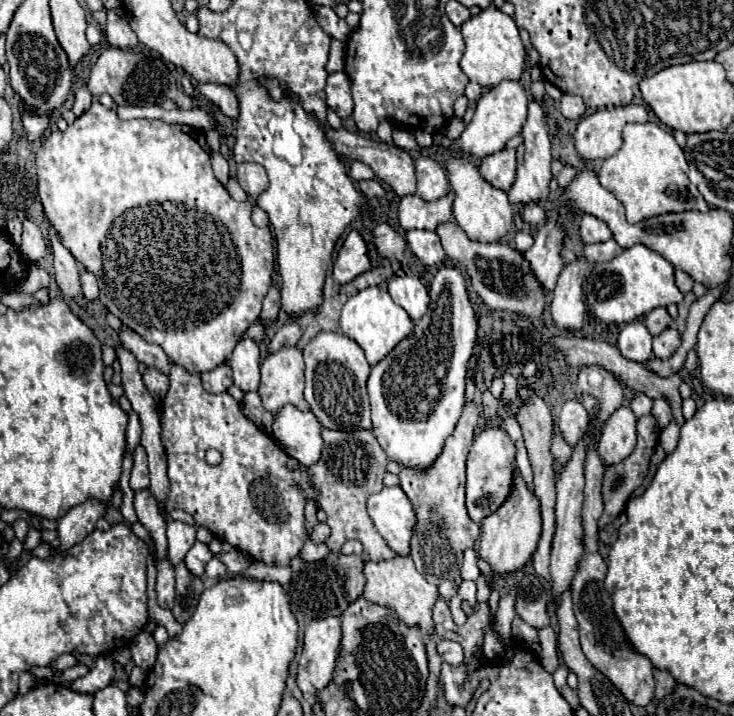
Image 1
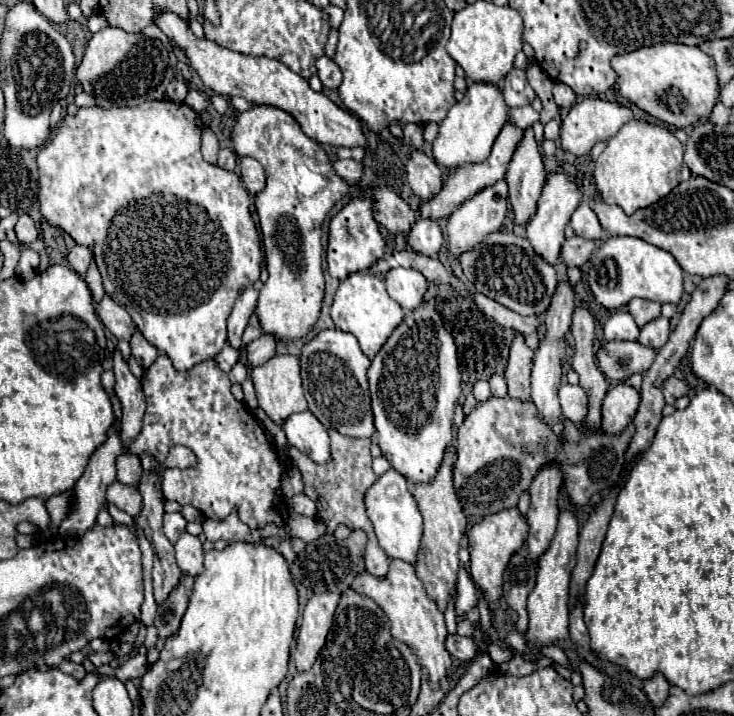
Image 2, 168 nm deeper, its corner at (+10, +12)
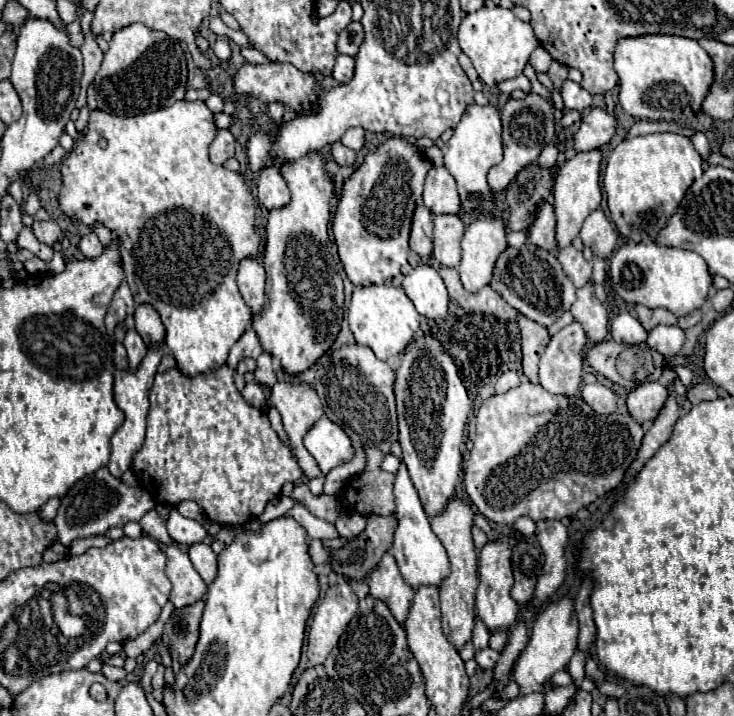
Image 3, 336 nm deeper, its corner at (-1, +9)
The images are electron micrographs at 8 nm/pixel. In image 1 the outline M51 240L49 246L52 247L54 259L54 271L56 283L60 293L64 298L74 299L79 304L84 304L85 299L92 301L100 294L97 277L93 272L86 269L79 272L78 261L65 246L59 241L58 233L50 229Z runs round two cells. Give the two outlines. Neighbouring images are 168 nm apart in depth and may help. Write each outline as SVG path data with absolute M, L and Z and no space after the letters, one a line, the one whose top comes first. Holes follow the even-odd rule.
M50 229L51 240L49 246L52 247L54 259L54 271L56 283L60 293L64 298L74 299L79 304L84 304L84 297L80 285L80 272L77 268L78 261L65 246L59 241L58 233Z
M86 269L80 272L80 285L84 299L92 301L99 296L100 288L93 272L88 272Z

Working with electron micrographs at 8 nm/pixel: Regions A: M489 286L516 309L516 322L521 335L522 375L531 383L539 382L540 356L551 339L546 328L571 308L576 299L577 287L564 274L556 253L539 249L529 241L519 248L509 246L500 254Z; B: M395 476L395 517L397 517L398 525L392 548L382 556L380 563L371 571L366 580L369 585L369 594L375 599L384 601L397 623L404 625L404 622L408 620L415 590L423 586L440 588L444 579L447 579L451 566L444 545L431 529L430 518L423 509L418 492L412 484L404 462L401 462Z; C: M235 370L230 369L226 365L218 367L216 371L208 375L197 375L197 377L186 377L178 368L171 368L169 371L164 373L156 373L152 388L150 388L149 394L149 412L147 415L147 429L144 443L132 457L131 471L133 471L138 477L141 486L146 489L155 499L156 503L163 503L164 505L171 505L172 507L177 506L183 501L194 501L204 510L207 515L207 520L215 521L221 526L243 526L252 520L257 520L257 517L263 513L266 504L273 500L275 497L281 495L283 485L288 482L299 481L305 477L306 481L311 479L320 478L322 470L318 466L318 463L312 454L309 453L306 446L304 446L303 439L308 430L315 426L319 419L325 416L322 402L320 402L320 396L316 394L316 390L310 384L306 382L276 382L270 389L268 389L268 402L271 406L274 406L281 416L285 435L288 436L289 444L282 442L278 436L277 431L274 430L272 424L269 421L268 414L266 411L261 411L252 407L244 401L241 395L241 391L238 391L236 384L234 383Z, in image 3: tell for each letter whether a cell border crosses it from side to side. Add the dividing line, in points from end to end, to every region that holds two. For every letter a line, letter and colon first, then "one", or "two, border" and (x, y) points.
A: two, border (517, 313), (520, 312), (545, 328)
B: two, border (390, 551), (402, 578), (415, 589)
C: two, border (289, 444), (290, 451), (304, 476)

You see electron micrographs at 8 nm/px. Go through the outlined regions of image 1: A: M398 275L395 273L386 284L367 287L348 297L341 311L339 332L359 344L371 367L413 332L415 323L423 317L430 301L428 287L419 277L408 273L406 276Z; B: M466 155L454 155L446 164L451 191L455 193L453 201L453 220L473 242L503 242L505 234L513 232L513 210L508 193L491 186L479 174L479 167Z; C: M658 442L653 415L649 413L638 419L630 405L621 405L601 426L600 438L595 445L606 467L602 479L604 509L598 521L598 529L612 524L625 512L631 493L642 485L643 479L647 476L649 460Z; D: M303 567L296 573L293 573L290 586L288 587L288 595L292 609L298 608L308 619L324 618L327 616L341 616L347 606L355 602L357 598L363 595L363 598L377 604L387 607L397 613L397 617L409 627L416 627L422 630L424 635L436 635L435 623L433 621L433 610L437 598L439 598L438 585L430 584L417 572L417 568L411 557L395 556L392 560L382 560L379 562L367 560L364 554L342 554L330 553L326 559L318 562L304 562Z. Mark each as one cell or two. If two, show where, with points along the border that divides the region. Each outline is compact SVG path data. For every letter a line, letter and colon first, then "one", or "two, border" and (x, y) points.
A: two, border (386, 283), (390, 297), (414, 323)
B: one
C: two, border (638, 419), (635, 424), (636, 441), (632, 450), (618, 462), (606, 466)
D: two, border (367, 560), (363, 564), (365, 579), (363, 594)

